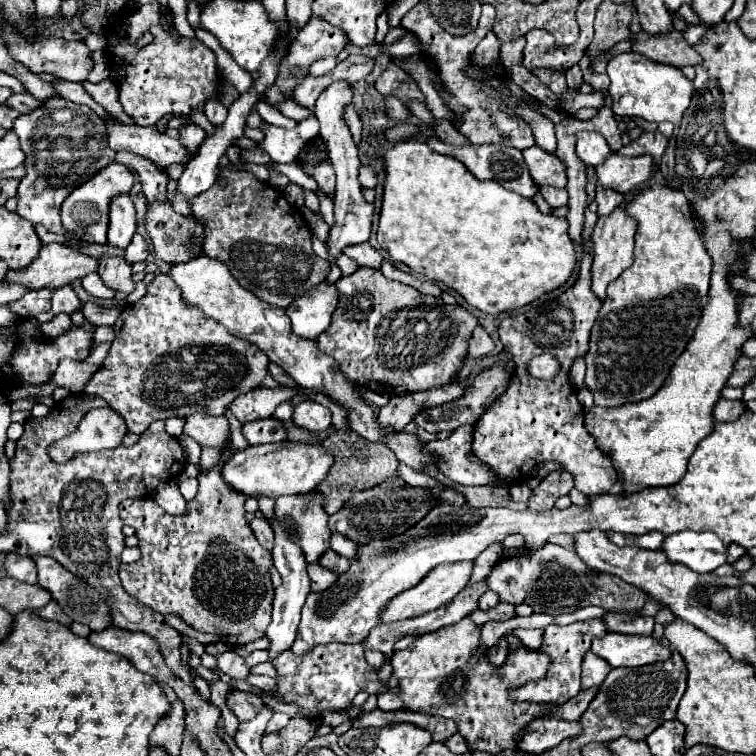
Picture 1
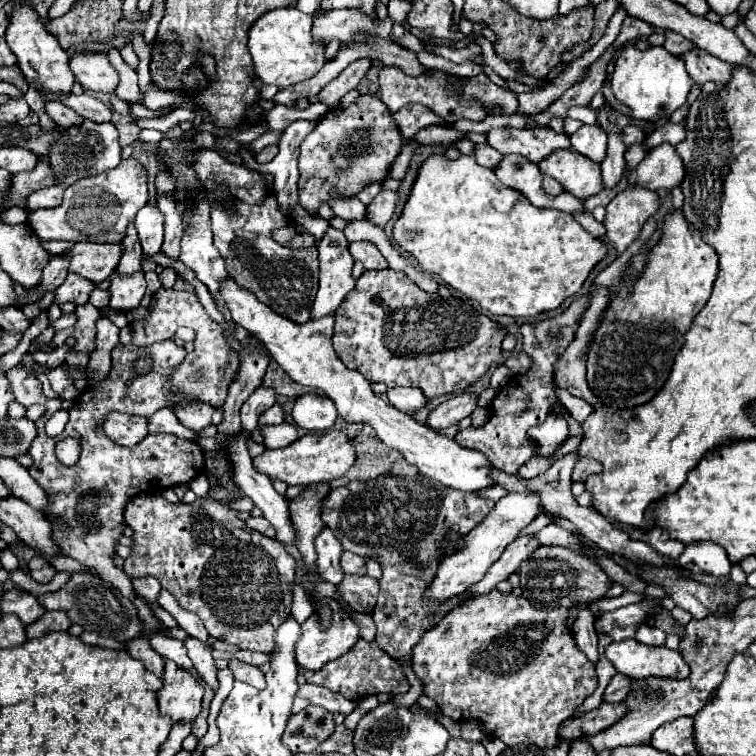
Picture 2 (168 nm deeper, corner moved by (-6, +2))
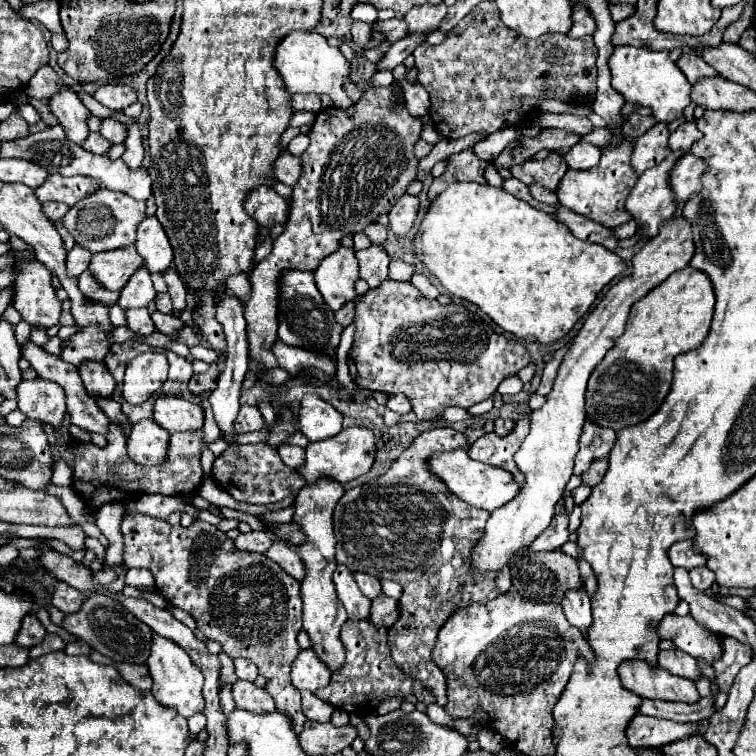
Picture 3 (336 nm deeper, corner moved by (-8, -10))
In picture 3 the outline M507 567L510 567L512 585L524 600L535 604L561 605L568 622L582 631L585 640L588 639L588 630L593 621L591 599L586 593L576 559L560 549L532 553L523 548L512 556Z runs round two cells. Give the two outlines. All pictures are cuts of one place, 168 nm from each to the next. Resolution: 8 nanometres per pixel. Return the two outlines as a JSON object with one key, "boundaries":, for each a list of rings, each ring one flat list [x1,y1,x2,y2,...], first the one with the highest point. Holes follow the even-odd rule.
{"boundaries":[[[523,548,512,556,507,567,510,567,511,582,518,590,517,593,524,600,535,602,535,604,561,605,568,591,585,588,577,560,567,556,560,549,532,553]],[[586,589,568,591,561,606,572,627,579,628,585,640,588,639,588,630,592,626,593,613,591,599,588,597]]]}

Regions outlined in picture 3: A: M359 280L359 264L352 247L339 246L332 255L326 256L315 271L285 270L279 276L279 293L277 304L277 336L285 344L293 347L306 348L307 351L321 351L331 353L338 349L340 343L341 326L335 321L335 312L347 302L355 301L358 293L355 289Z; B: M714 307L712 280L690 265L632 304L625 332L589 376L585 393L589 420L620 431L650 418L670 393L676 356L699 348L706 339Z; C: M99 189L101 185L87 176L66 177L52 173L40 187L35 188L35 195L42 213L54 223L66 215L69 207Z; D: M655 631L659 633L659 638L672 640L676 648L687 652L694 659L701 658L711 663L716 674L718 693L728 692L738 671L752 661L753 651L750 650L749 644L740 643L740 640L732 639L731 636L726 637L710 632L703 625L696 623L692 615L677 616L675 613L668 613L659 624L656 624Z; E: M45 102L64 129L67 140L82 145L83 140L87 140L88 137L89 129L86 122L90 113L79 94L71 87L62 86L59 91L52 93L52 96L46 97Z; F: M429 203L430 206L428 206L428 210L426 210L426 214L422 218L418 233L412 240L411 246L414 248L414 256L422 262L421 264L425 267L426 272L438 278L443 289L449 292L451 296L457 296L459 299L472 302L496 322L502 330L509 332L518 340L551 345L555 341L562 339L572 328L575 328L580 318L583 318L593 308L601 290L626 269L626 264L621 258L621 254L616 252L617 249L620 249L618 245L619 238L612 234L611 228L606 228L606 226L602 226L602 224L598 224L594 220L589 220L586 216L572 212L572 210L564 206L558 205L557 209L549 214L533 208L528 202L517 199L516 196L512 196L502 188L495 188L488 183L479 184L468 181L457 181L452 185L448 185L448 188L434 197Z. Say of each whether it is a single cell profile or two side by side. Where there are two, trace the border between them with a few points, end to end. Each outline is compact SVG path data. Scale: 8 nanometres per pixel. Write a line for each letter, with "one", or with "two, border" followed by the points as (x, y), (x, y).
A: two, border (314, 271), (315, 286), (326, 306), (334, 313)
B: one
C: two, border (40, 204), (44, 201), (53, 200), (69, 206)
D: two, border (719, 635), (718, 639), (721, 642), (722, 652), (711, 663)
E: one
F: two, border (550, 214), (580, 239), (594, 241), (615, 252)

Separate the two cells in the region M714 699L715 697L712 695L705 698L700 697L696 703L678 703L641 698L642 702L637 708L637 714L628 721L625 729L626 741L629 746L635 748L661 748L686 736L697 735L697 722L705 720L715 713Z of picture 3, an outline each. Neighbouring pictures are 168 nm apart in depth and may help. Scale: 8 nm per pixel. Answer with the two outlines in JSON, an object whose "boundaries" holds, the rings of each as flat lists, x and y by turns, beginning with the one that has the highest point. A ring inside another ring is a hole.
{"boundaries":[[[712,695,705,698,700,697,696,703,678,703,641,698,642,702,637,708,637,713,679,723,697,724,715,713,714,699,715,697]],[[638,713,628,721,625,729,626,741,635,748,661,748,675,740,697,734,695,723,679,723]]]}

